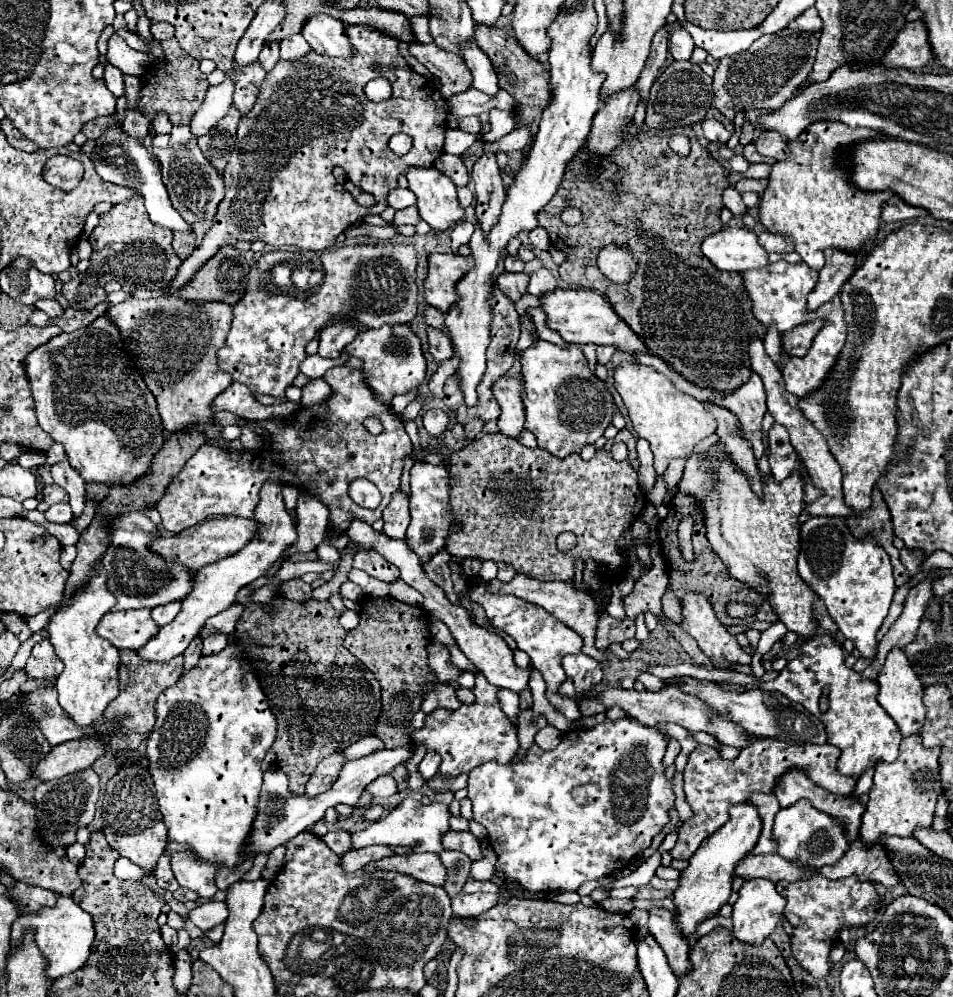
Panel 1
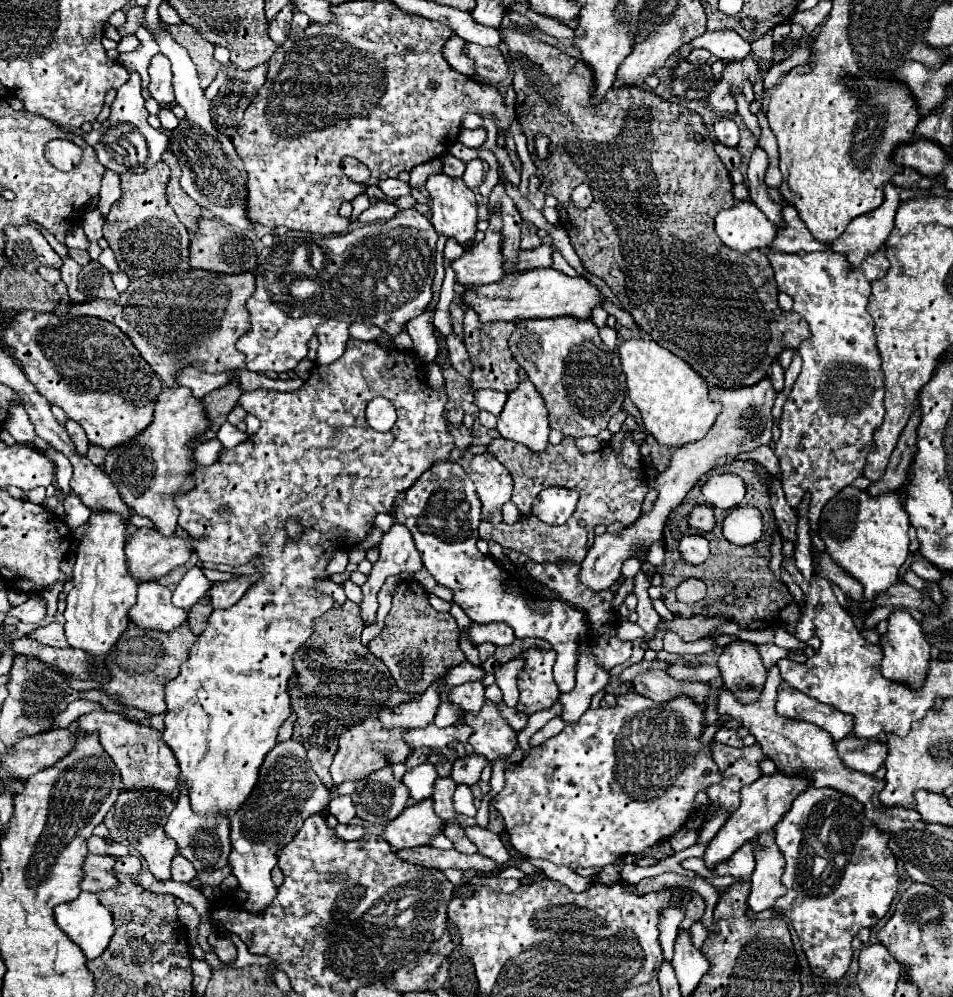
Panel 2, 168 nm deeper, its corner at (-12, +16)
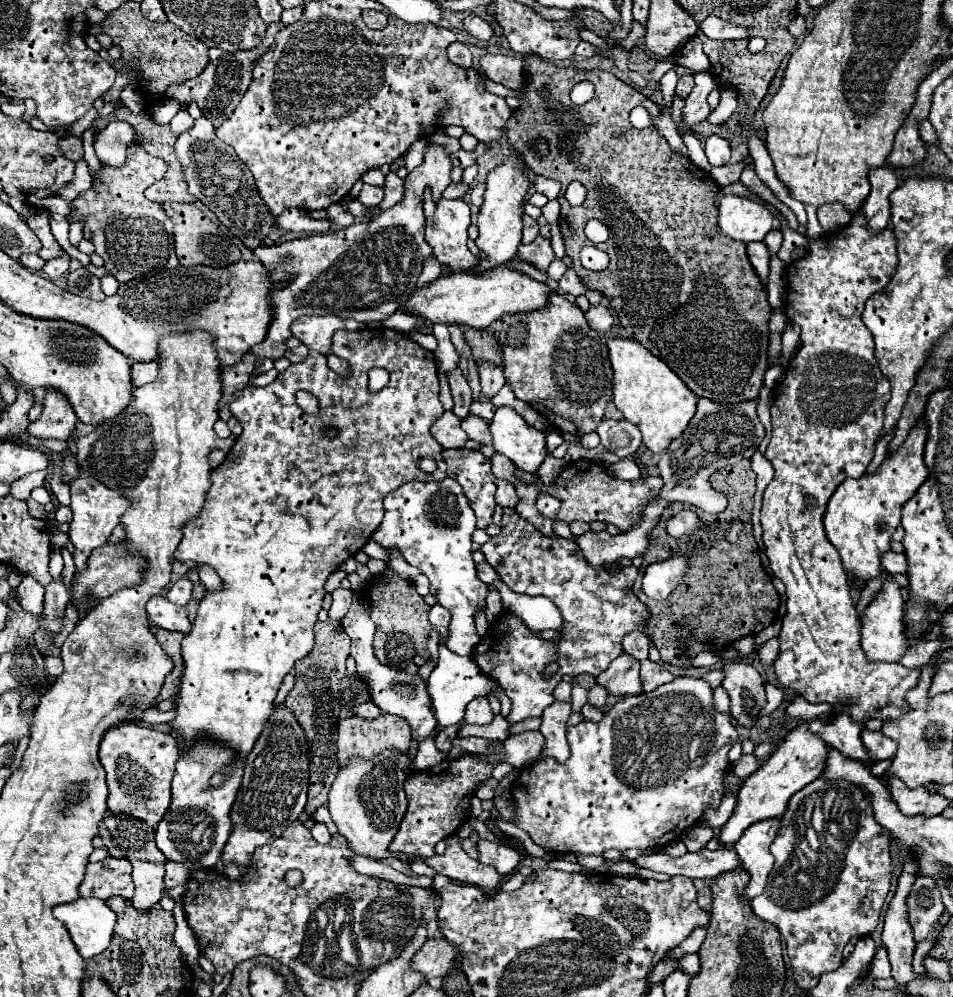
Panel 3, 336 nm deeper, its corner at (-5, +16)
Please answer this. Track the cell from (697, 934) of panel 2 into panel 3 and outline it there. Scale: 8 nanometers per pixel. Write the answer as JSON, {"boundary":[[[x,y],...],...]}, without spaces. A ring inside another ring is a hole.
{"boundary":[[[686,954],[684,958],[680,958],[678,968],[682,968],[682,972],[686,972],[688,976],[696,976],[700,972],[700,958],[698,958],[698,954]]]}

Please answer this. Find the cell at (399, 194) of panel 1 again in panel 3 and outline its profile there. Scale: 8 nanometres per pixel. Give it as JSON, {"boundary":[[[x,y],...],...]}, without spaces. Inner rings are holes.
{"boundary":[[[364,184],[360,194],[358,194],[358,200],[364,204],[364,206],[378,206],[384,198],[384,188],[378,188],[378,186],[368,186]]]}

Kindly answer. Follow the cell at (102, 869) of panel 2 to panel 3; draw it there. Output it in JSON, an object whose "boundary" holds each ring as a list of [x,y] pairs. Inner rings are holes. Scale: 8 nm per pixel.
{"boundary":[[[106,858],[96,864],[88,864],[84,882],[80,884],[80,896],[108,900],[112,896],[122,896],[130,900],[134,896],[132,868],[126,858]]]}

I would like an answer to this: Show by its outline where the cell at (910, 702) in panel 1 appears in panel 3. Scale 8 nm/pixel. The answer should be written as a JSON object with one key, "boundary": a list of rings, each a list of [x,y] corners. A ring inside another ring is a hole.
{"boundary":[[[886,578],[882,582],[882,588],[874,596],[874,600],[866,606],[866,610],[860,614],[860,642],[862,650],[868,656],[868,660],[878,660],[878,662],[898,662],[900,656],[908,650],[908,640],[904,634],[904,596],[896,580]]]}

